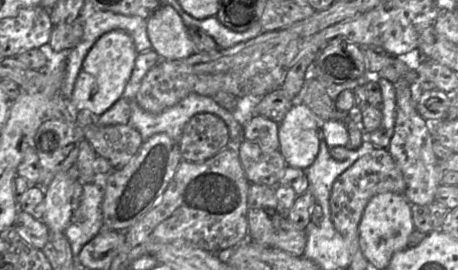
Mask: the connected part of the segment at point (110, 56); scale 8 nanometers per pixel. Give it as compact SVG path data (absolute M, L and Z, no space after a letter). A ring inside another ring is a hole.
M117 29L103 34L89 50L83 61L72 97L68 101L70 107L74 111L88 110L96 118L101 116L123 96L137 55L132 37L126 31Z

